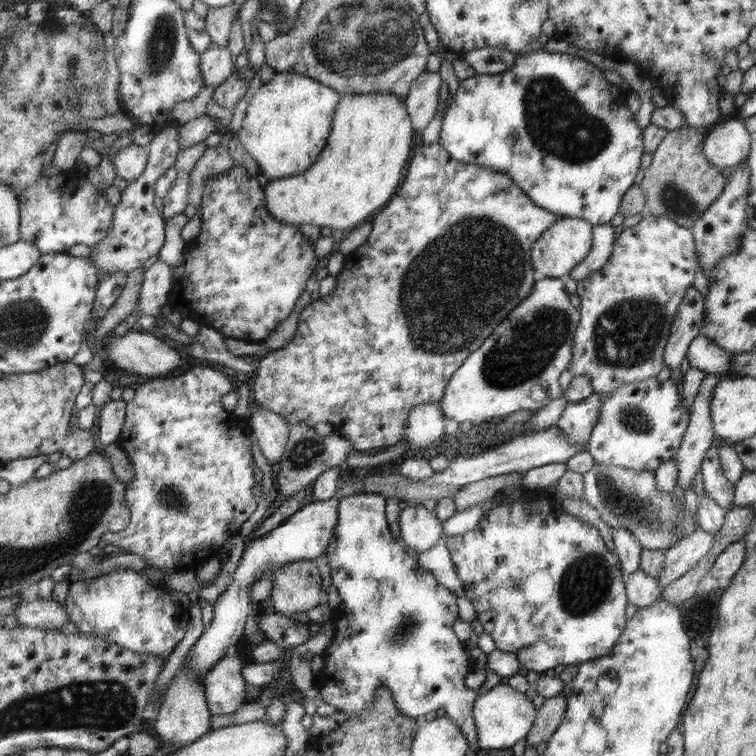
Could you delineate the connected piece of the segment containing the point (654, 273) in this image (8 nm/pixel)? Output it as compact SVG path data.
M645 213L638 224L621 227L608 262L600 270L577 282L576 294L581 300L579 311L582 316L579 328L576 328L575 346L568 370L576 376L590 377L596 393L614 392L624 385L656 377L663 370L664 346L670 336L676 309L686 290L694 283L698 261L695 258L695 246L693 230L676 224L676 221L666 216Z

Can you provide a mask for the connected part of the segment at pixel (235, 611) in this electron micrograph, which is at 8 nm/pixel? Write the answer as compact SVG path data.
M339 500L314 501L306 504L293 516L288 518L285 524L262 536L246 546L239 558L237 570L232 575L229 586L218 596L214 602L214 618L196 644L192 646L186 655L182 667L192 673L198 681L204 680L204 675L212 670L224 655L233 650L241 640L244 633L245 622L252 609L252 596L250 596L250 585L267 571L281 568L286 564L297 561L316 561L322 554L327 553L327 546L334 535L338 523Z

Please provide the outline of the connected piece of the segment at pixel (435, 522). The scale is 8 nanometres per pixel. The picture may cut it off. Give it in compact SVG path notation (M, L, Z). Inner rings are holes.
M409 504L399 520L401 540L419 554L426 554L443 536L442 522L423 505Z

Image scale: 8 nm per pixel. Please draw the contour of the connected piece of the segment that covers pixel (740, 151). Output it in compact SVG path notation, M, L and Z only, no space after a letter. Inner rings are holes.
M742 118L723 121L712 129L705 140L703 153L719 169L734 168L749 156L750 132Z

